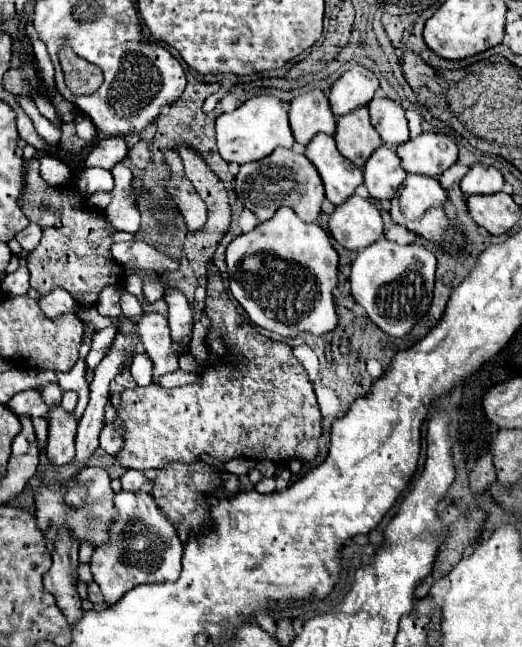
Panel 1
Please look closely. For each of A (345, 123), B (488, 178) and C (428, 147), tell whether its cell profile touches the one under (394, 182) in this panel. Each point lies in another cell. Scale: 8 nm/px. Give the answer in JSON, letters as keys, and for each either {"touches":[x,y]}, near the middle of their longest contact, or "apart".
{"A":{"touches":[371,155]},"B":"apart","C":{"touches":[399,161]}}

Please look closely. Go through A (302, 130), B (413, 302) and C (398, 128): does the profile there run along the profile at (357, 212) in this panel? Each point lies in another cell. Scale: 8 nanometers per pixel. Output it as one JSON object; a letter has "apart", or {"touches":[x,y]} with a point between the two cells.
{"A":"apart","B":{"touches":[370,244]},"C":"apart"}

